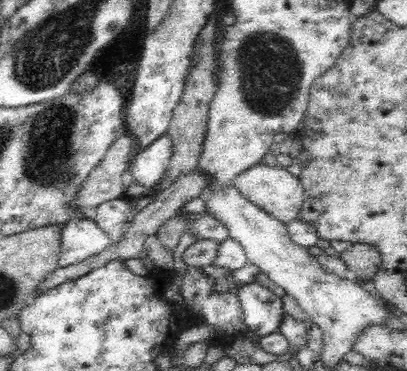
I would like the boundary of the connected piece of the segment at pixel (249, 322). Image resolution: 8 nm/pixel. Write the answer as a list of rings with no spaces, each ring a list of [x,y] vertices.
[[[254,281],[238,289],[237,296],[242,308],[242,320],[252,333],[265,336],[278,332],[284,313],[282,298]]]

